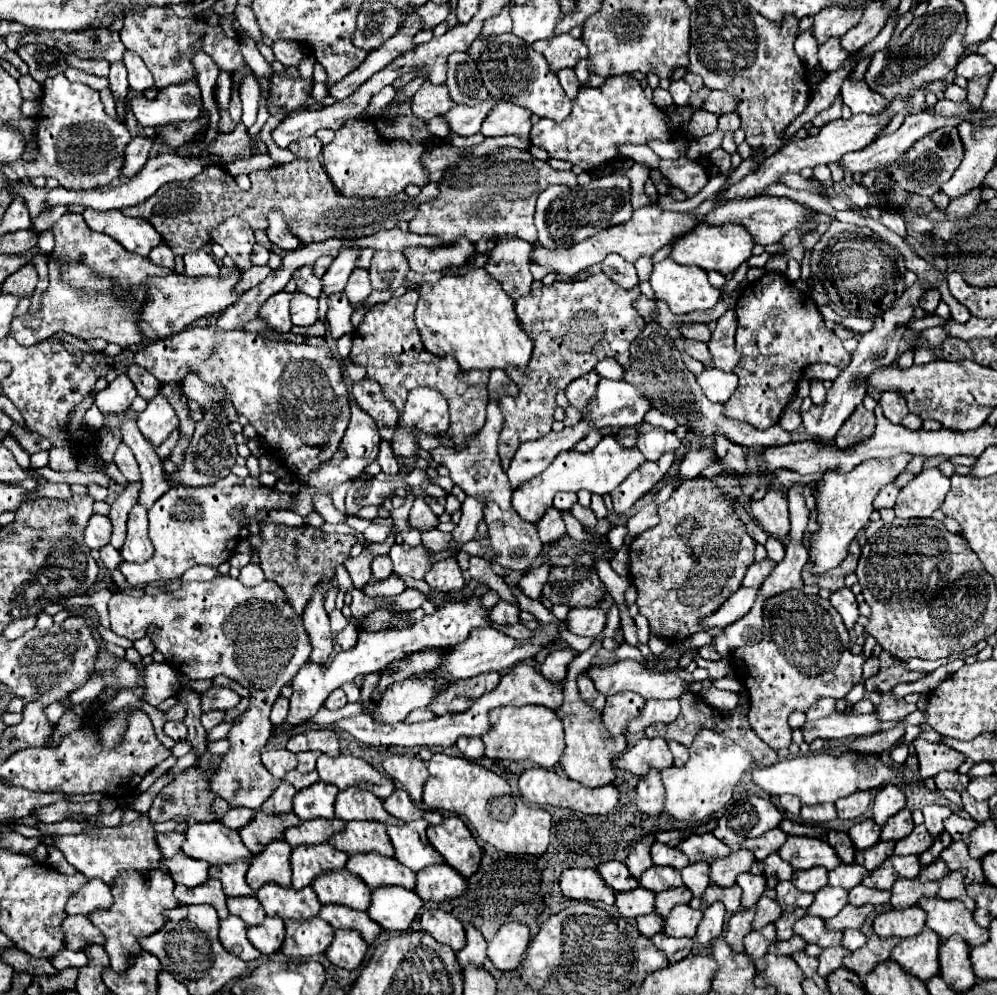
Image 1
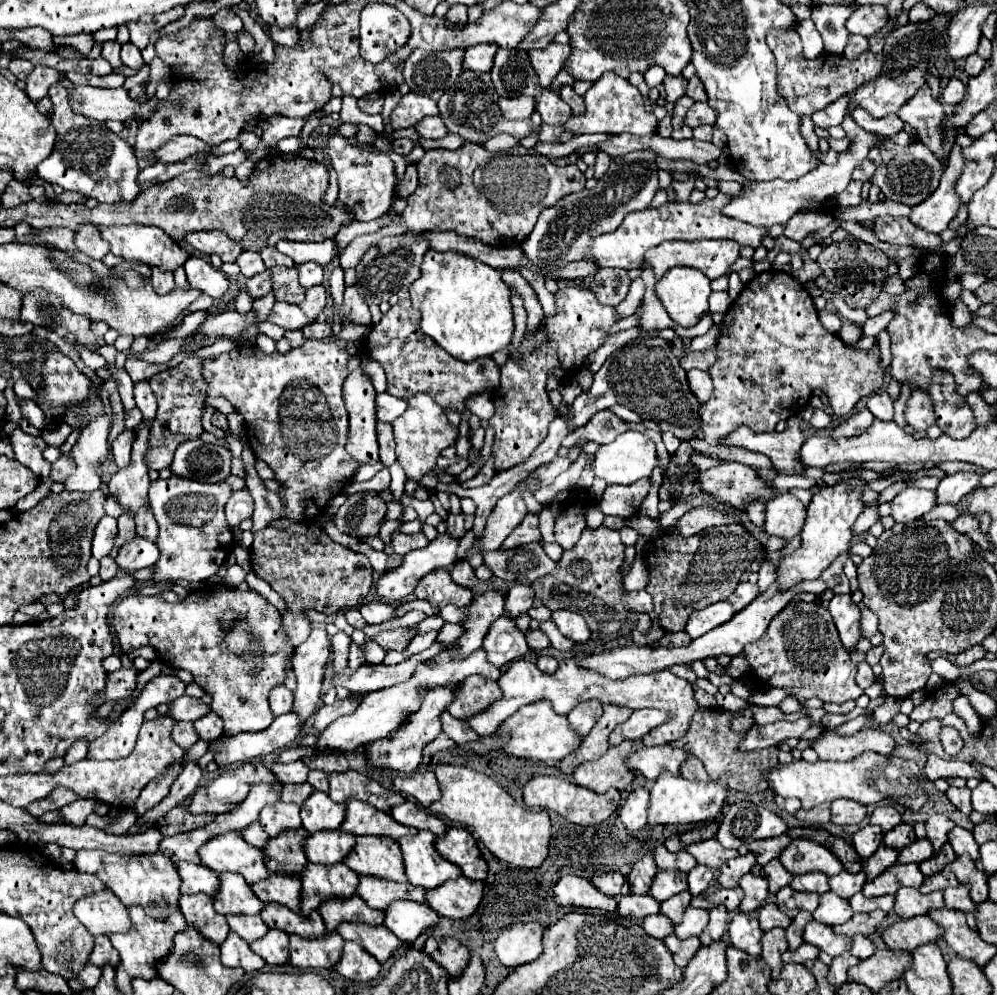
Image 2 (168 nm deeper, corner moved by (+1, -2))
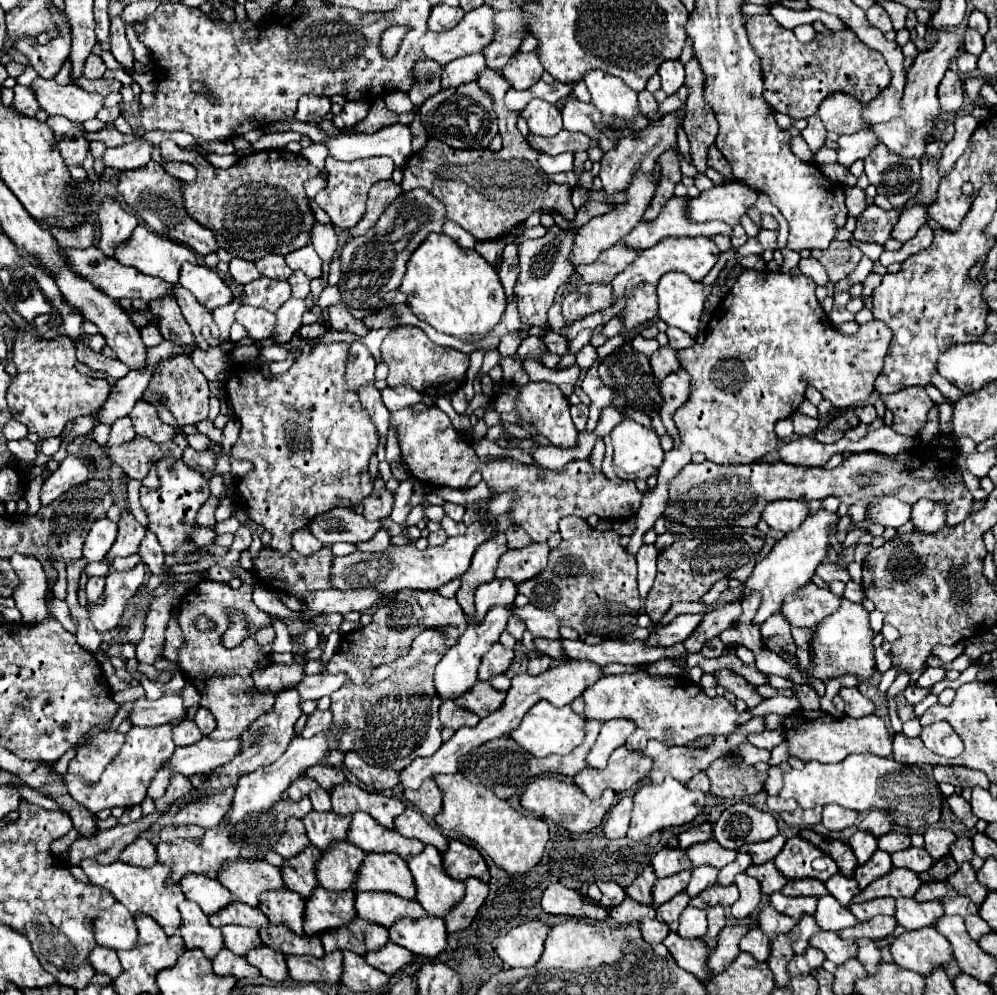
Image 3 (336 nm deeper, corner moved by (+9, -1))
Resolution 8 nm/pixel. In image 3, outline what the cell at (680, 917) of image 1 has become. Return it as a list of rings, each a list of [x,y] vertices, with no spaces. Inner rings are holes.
[[[688,905],[680,915],[678,935],[684,939],[700,939],[706,935],[706,927],[708,927],[706,911],[694,909],[692,905]]]

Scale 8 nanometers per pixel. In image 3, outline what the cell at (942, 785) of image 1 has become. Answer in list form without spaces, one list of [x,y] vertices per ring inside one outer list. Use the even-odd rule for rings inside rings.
[[[952,795],[952,797],[948,797],[948,805],[950,805],[950,809],[952,809],[952,813],[968,827],[968,829],[974,829],[974,825],[978,823],[978,817],[974,817],[974,813],[972,813],[972,809],[970,809],[970,803],[962,797],[962,795]]]

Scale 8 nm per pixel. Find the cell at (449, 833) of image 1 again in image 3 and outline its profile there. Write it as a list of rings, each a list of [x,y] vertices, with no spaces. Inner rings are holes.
[[[450,841],[448,851],[442,857],[444,857],[444,869],[448,871],[450,877],[458,881],[466,881],[470,877],[476,877],[484,883],[490,881],[490,871],[486,867],[486,861],[474,847],[462,841]]]

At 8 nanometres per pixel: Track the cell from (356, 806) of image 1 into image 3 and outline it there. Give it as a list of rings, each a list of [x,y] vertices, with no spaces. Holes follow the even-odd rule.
[[[354,813],[348,831],[348,841],[366,853],[396,853],[404,859],[418,855],[424,845],[420,841],[410,841],[398,831],[382,829],[368,813]]]

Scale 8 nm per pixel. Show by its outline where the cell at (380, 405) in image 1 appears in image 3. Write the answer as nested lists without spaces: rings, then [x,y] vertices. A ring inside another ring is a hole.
[[[400,385],[400,387],[386,387],[382,391],[382,399],[390,411],[398,411],[402,407],[414,405],[422,401],[422,393],[414,391],[410,385]]]

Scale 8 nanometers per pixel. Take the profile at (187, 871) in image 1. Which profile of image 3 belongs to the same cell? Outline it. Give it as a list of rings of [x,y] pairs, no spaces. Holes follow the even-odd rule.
[[[186,875],[180,885],[182,885],[184,895],[196,905],[200,905],[200,909],[206,915],[218,913],[236,901],[236,897],[226,887],[222,887],[220,881],[210,879],[210,877]]]

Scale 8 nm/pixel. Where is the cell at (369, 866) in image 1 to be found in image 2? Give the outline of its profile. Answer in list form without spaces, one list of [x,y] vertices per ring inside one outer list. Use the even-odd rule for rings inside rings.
[[[366,874],[360,876],[360,884],[356,892],[360,898],[368,902],[368,906],[374,906],[380,910],[398,898],[426,902],[422,886],[410,886],[410,882],[392,882],[386,878],[366,876]]]

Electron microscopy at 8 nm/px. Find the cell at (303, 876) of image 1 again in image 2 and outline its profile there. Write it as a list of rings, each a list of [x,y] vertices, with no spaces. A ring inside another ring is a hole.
[[[308,862],[300,874],[300,880],[302,880],[302,902],[300,902],[302,914],[310,914],[310,910],[316,910],[322,898],[332,896],[346,898],[354,894],[358,886],[358,874],[354,874],[342,862],[332,866]]]

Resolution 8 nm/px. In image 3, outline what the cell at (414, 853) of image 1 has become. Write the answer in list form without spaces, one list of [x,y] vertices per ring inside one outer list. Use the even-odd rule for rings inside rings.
[[[426,845],[418,857],[410,857],[408,867],[418,887],[418,903],[428,915],[446,917],[462,899],[466,887],[454,881],[442,865],[442,855],[432,845]]]

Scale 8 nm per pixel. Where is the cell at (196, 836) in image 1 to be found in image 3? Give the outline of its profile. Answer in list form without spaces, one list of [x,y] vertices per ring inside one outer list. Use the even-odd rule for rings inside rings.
[[[230,861],[218,875],[218,881],[238,897],[238,901],[258,907],[260,895],[266,891],[284,889],[284,879],[278,867],[268,861]]]

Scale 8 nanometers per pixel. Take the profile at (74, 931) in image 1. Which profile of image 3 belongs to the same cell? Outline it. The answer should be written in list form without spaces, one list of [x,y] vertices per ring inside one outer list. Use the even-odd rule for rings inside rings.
[[[96,947],[94,953],[90,955],[90,963],[92,963],[92,967],[94,967],[98,973],[106,973],[106,975],[110,975],[112,979],[116,979],[116,977],[122,973],[118,955],[116,955],[116,951],[110,951],[110,949]]]

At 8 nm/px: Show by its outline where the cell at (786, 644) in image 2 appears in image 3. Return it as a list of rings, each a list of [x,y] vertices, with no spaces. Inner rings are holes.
[[[856,687],[840,689],[840,697],[846,701],[846,715],[850,717],[866,717],[876,713],[876,705],[870,699],[866,699]]]

